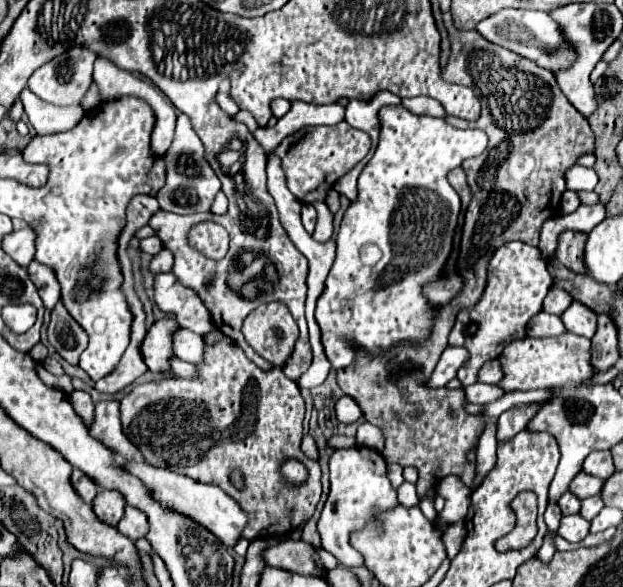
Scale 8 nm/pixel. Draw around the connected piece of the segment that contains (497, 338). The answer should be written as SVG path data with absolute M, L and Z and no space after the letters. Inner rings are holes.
M512 241L502 245L494 253L488 265L488 281L482 297L476 305L460 309L450 331L450 345L466 347L470 353L470 357L458 371L458 379L464 387L476 383L476 373L482 363L494 359L506 343L526 337L526 323L542 309L542 301L550 287L552 277L548 273L548 261L542 257L538 247L526 245L522 241Z

